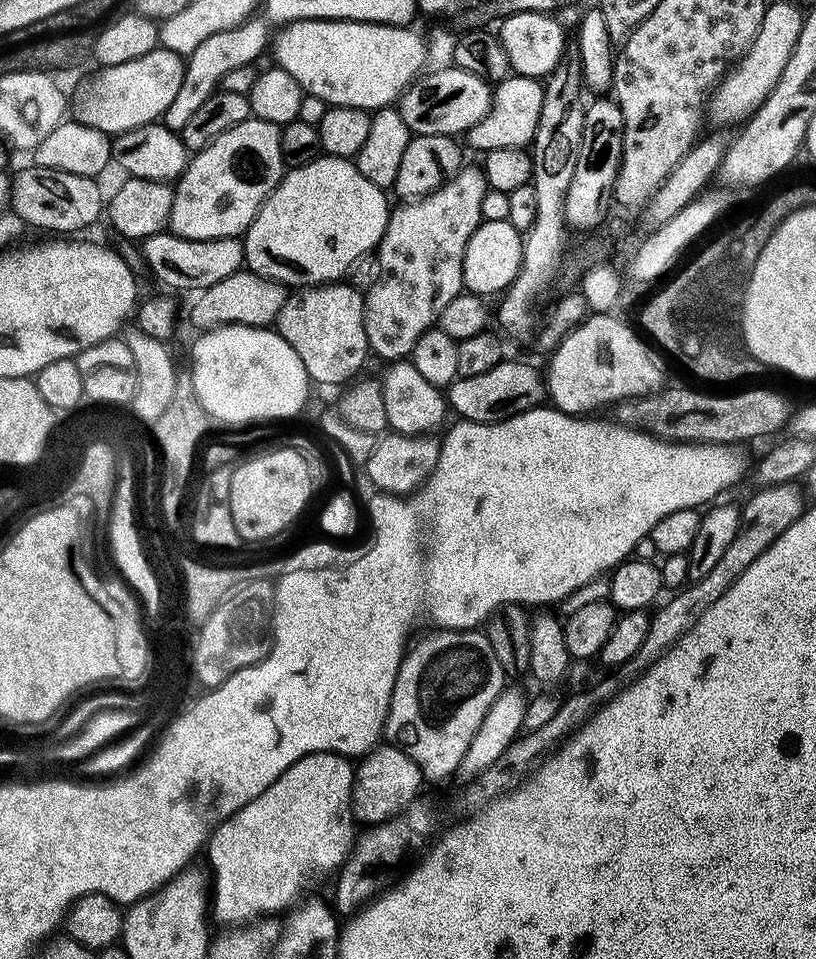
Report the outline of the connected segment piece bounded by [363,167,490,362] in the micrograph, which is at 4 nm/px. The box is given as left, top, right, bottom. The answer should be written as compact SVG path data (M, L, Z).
M461 167L460 173L457 176L452 176L443 181L439 188L436 188L430 194L419 196L416 200L405 199L400 202L400 205L391 209L388 217L388 225L382 234L380 243L374 249L376 258L376 265L380 267L380 277L374 282L374 286L370 286L363 293L364 298L364 329L368 335L368 347L378 357L381 352L392 352L392 362L401 358L407 357L412 351L412 347L416 344L416 340L421 334L427 332L429 328L433 327L439 321L443 308L448 305L453 298L460 292L465 291L464 279L462 278L462 262L464 261L465 244L470 238L470 234L474 232L476 227L482 223L481 217L481 202L484 195L490 190L488 186L488 179L484 177L483 171L479 167L464 168Z

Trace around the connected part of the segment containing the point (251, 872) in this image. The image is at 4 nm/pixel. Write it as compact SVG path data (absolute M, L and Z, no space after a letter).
M312 752L294 762L257 800L235 812L209 837L206 853L212 866L213 919L224 926L239 926L291 909L301 899L300 890L339 871L358 841L360 832L356 824L353 761L336 752Z

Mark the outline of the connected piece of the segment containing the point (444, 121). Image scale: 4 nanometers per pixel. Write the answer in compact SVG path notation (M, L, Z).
M447 67L440 68L437 72L425 71L412 81L410 87L399 98L398 107L402 114L402 122L406 122L406 126L415 135L438 134L459 137L459 132L460 135L466 134L480 122L492 105L493 89L488 81L478 78L478 74L470 74L470 70Z

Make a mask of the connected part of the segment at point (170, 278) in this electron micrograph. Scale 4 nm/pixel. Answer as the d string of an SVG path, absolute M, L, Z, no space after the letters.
M165 230L145 238L139 248L144 255L144 264L152 271L153 278L180 292L192 291L192 294L199 294L214 286L214 282L222 282L222 278L230 278L230 274L245 267L244 242L235 236L217 240L191 240Z

